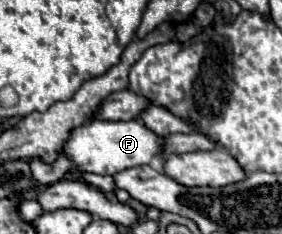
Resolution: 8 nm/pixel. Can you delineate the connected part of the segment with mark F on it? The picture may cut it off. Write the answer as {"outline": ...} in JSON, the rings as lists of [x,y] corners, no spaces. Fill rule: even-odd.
{"outline":[[[90,120],[78,128],[72,130],[70,140],[64,144],[64,152],[72,158],[72,162],[82,172],[92,174],[118,174],[134,166],[148,164],[156,154],[164,150],[166,140],[158,134],[154,134],[142,120],[130,120],[130,122],[106,122],[106,120]]]}

